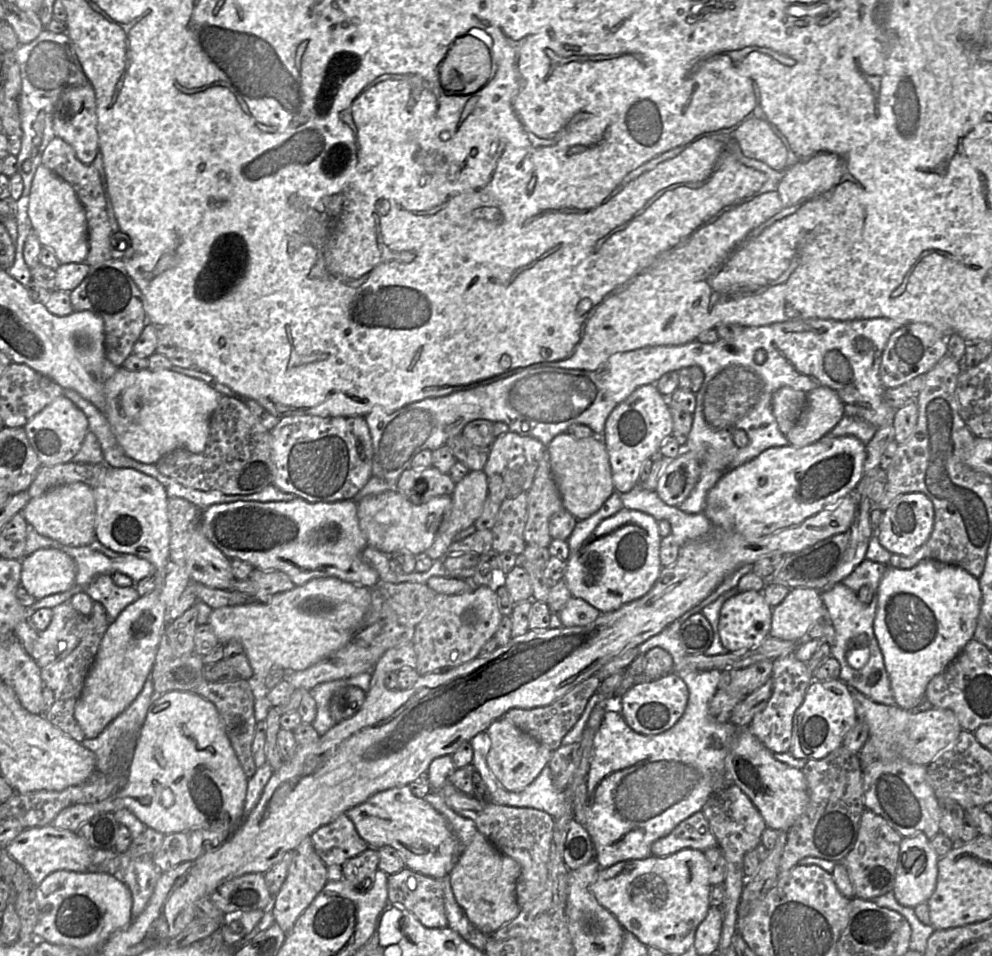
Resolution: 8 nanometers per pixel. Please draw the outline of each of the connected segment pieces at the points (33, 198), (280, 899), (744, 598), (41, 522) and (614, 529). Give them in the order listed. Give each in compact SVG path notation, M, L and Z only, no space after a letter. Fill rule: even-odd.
M44 165L34 175L29 194L28 216L41 245L53 250L60 264L85 262L88 254L86 213L69 183Z
M308 836L293 850L293 858L286 879L269 907L274 917L274 923L278 924L285 934L288 934L298 917L321 892L327 882L327 867L316 853L312 840Z
M738 592L724 602L720 610L718 632L727 652L748 650L760 644L771 629L772 607L765 601L762 592Z
M83 482L59 485L37 498L30 499L21 514L29 527L63 545L81 547L95 539L94 492L93 488Z
M622 508L615 515L603 520L566 562L563 579L572 597L583 599L600 613L618 610L624 604L641 598L650 591L661 572L661 539L657 520L640 511Z

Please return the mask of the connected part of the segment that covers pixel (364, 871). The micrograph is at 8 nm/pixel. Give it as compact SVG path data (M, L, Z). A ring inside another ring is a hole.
M368 847L342 865L343 880L354 889L367 889L367 884L370 884L374 873L378 870L378 863L378 849Z

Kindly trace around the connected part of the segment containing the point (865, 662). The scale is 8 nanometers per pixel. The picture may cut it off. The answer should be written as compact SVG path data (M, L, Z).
M839 582L831 588L822 590L821 597L826 610L826 620L835 630L831 656L840 663L839 679L876 703L888 706L896 705L883 654L873 629L878 607L878 591L873 592L873 599L869 604L863 604L858 599L856 592Z

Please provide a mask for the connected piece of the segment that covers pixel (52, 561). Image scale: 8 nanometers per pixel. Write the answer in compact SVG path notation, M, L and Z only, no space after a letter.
M38 549L21 560L21 587L37 600L75 585L76 564L67 553Z

